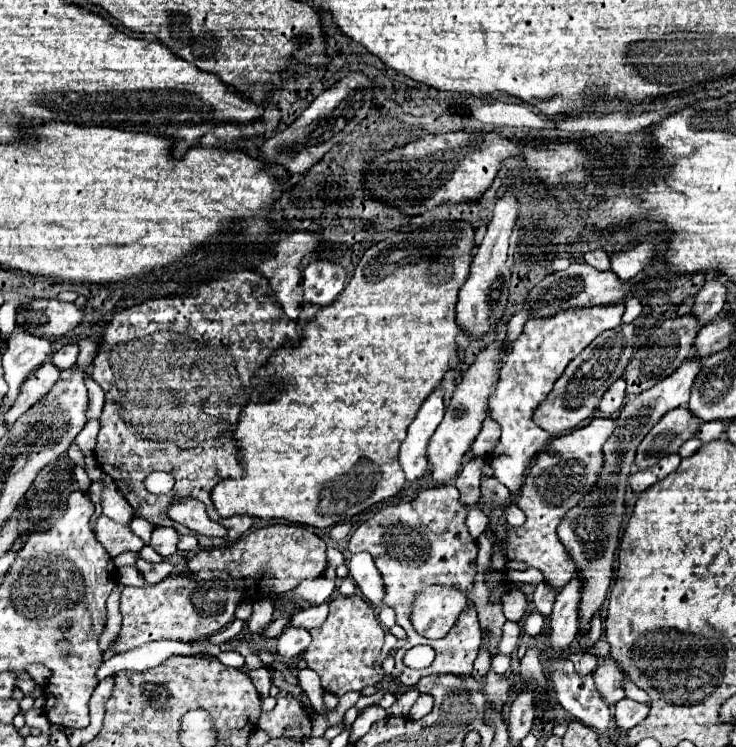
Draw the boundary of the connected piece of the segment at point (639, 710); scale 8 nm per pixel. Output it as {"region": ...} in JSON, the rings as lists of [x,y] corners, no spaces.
{"region":[[[624,698],[614,708],[616,726],[622,728],[622,730],[630,730],[648,716],[648,710],[650,710],[648,704],[638,704],[638,702],[630,700],[630,698]]]}

